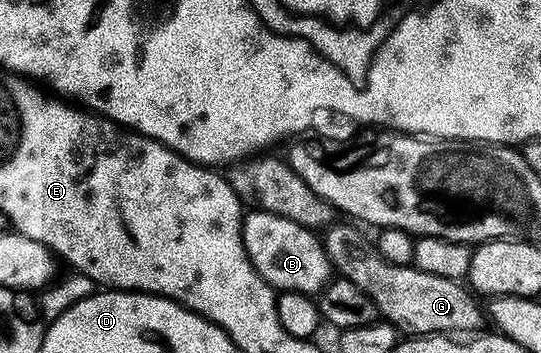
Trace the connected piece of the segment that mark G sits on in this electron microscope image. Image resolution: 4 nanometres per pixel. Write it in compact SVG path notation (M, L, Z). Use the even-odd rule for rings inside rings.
M339 225L326 227L321 238L328 260L342 277L357 284L357 288L373 300L376 311L396 330L407 336L467 336L484 329L484 307L475 303L476 295L462 281L429 276L429 272L421 272L413 264L393 264L385 260L372 243L371 246L367 243L361 231Z

